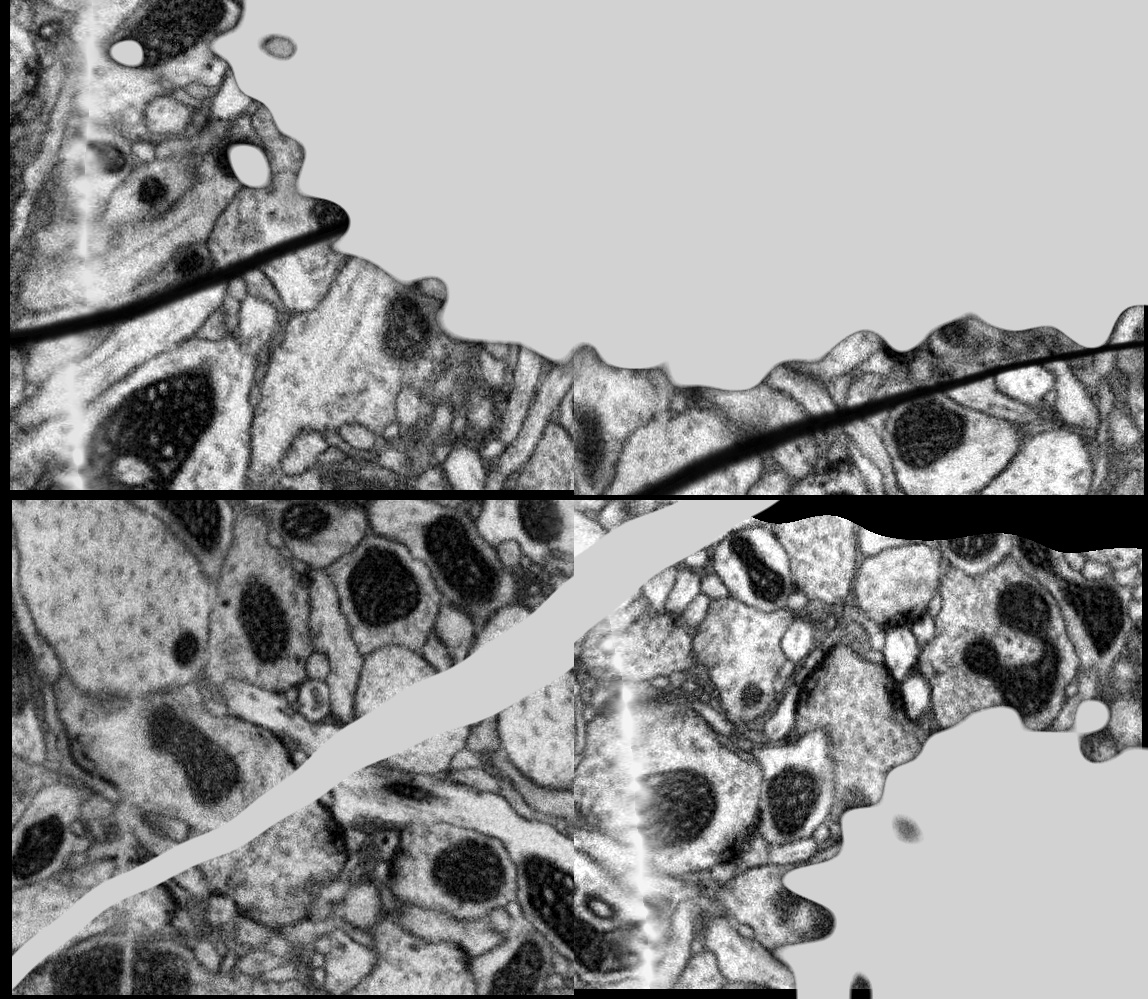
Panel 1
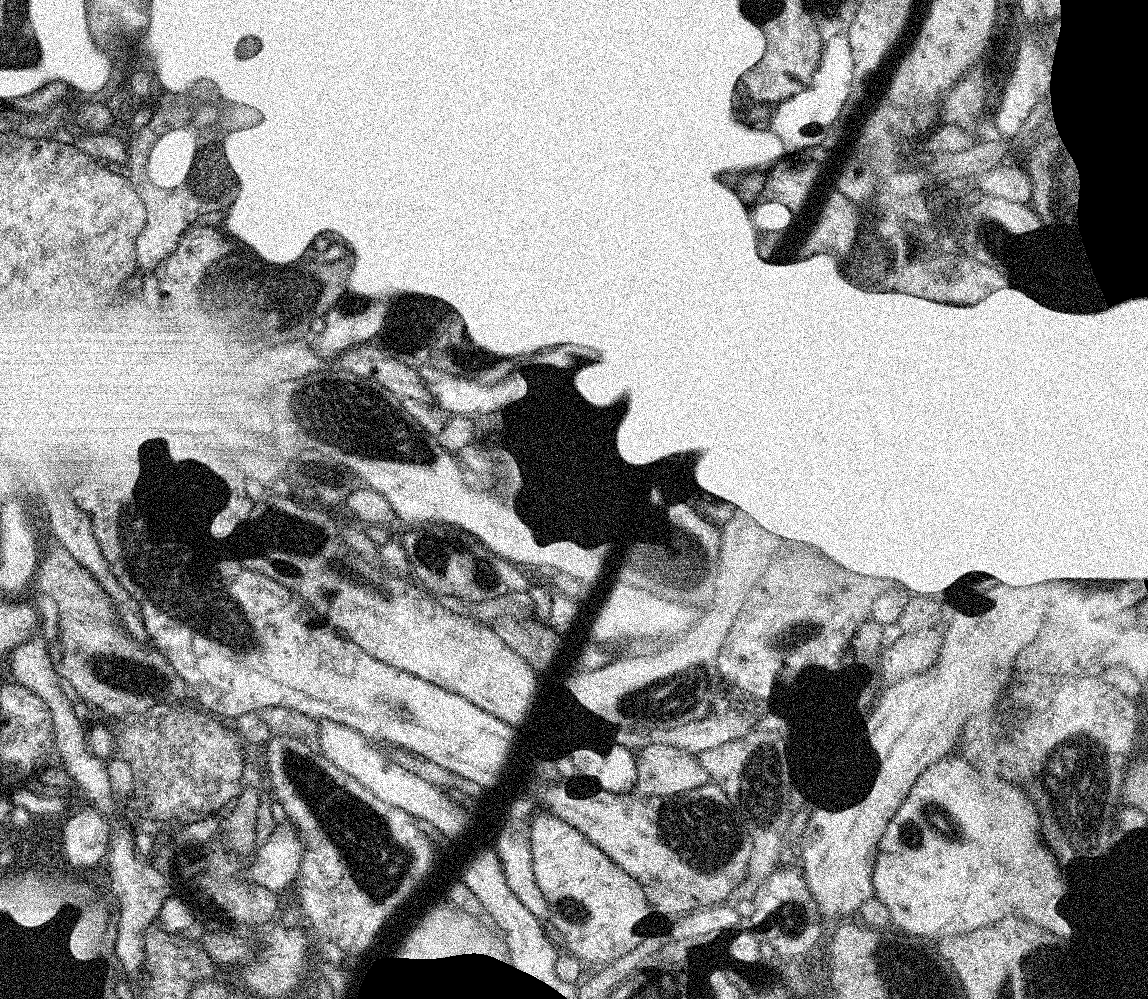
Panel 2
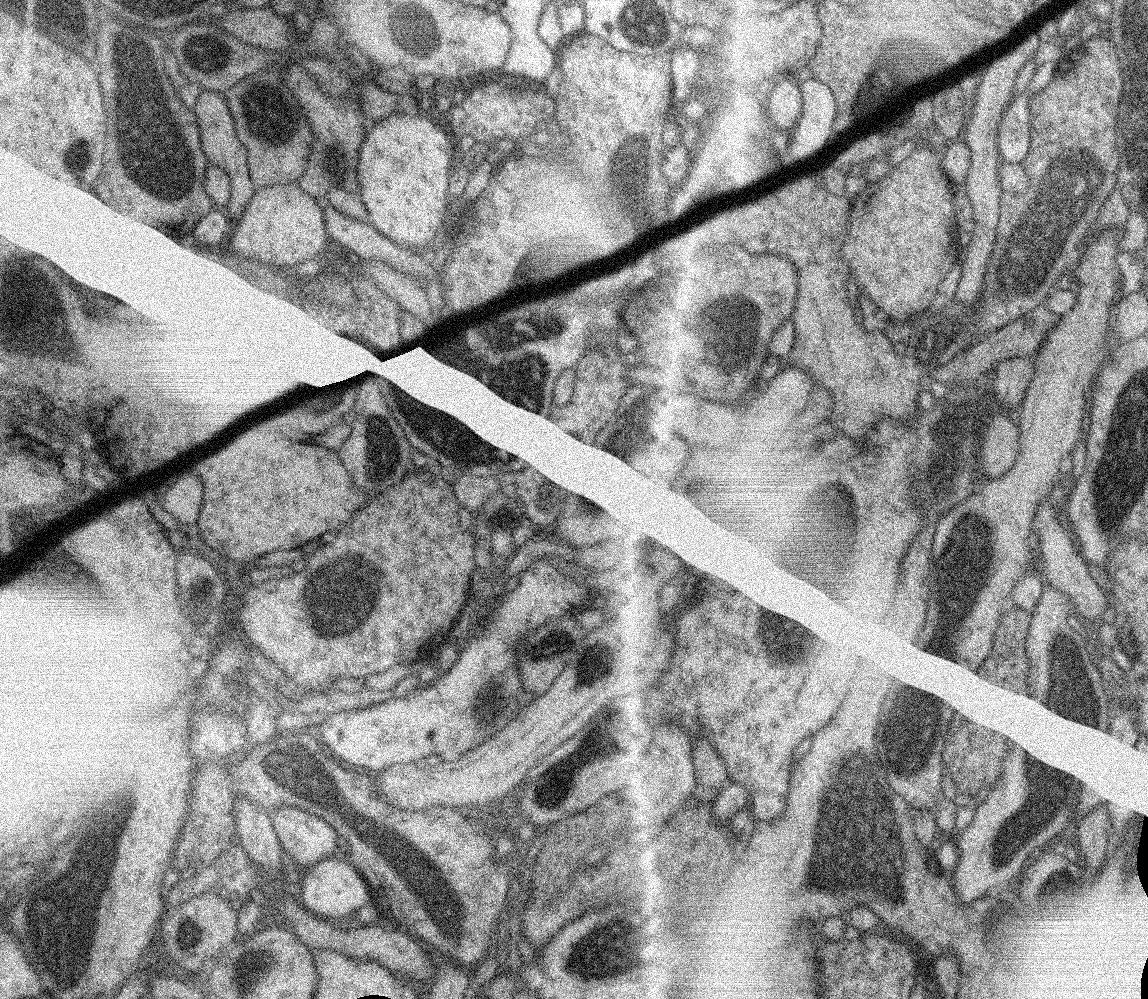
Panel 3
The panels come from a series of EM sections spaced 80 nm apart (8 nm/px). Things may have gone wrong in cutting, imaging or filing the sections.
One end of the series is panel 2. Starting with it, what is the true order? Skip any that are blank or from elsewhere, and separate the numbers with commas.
2, 1, 3

